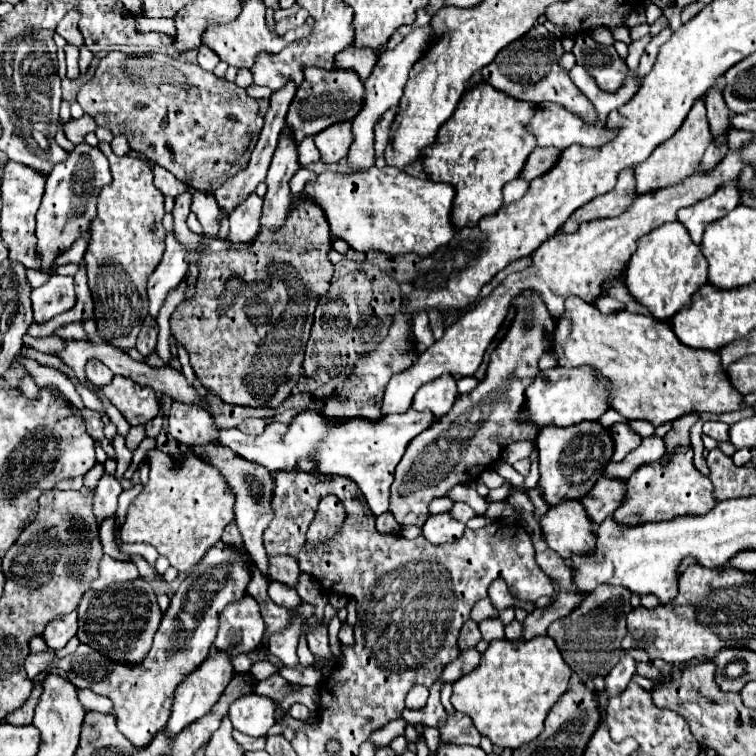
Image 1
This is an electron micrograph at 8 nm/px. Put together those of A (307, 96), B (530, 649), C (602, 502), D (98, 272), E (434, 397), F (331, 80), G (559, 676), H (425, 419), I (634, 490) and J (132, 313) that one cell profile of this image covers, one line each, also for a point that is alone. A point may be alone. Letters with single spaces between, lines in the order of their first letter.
A F
B G
C
D J
E
H
I

